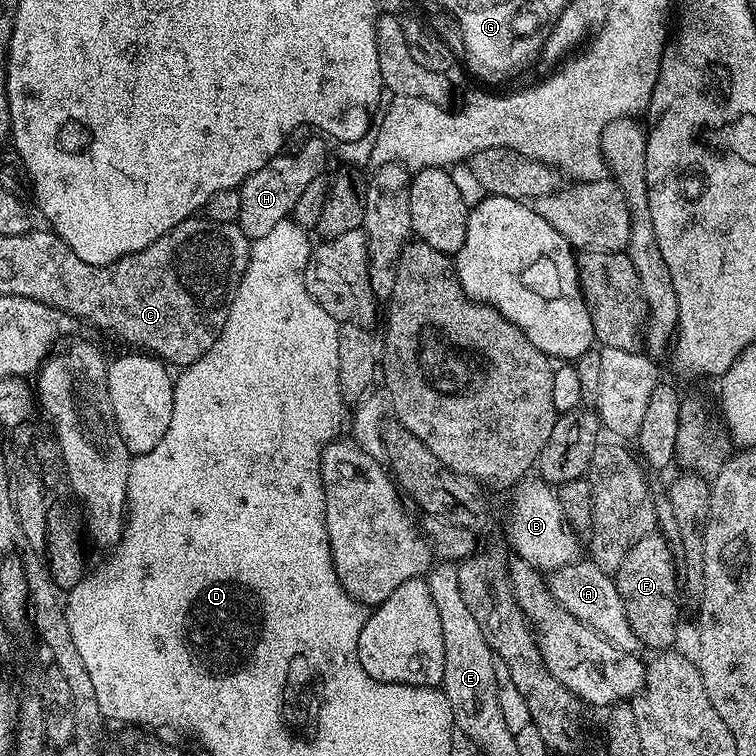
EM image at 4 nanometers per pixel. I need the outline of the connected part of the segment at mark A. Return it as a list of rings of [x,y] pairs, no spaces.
[[[580,558],[576,563],[568,564],[547,577],[550,594],[574,618],[614,642],[622,650],[639,653],[642,645],[637,638],[624,609],[620,592],[616,589],[615,579],[609,573],[592,563],[591,559]]]

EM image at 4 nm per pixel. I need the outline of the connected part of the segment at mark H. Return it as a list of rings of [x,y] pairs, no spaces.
[[[313,138],[298,150],[298,154],[281,154],[275,156],[262,170],[250,174],[240,185],[241,212],[238,219],[240,228],[249,240],[254,241],[270,234],[278,222],[289,219],[294,210],[294,202],[302,195],[302,190],[306,190],[306,185],[314,182],[325,171],[328,164],[328,144],[324,138]]]

